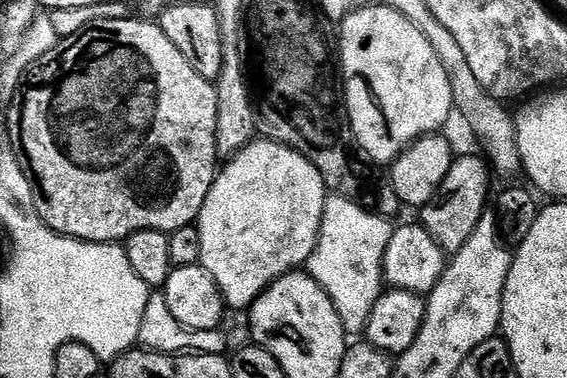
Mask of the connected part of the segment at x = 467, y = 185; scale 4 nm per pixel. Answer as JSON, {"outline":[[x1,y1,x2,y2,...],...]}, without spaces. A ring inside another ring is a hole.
{"outline":[[466,154,455,157,452,168,448,168,448,176,444,176,444,184,440,184,438,195,428,205,421,207,421,226,436,240,442,251,453,256,476,232,476,224,480,224,482,215,487,213,486,197,490,194,491,173,481,157,473,158]]}

